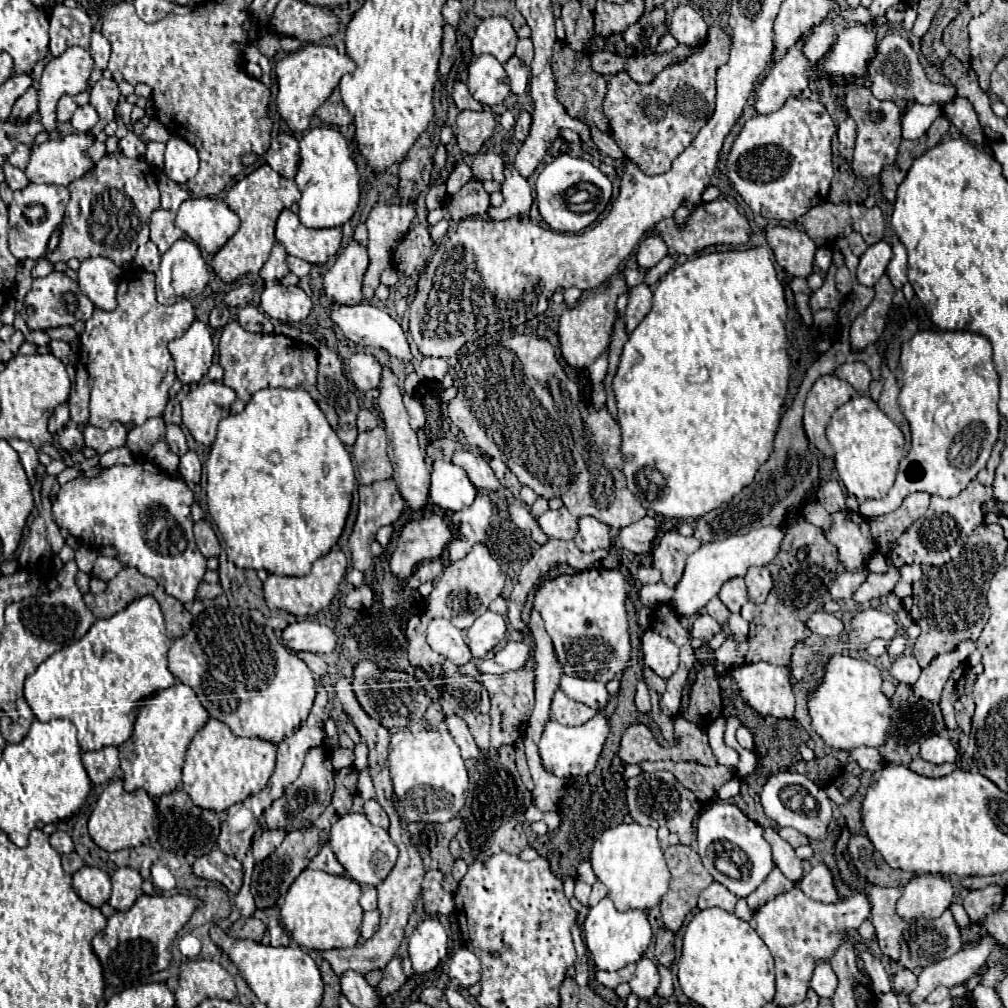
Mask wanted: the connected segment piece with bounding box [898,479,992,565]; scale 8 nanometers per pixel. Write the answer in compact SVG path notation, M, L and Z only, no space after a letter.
M976 479L968 483L968 487L950 499L942 499L938 495L932 495L930 507L922 519L918 519L912 525L912 531L904 533L898 543L906 543L906 549L912 551L912 559L920 559L922 565L944 565L948 559L956 557L964 543L968 541L968 535L984 521L982 505L992 499L992 487L984 487Z

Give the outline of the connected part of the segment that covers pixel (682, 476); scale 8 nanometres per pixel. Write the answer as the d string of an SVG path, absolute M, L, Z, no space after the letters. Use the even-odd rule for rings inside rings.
M754 247L746 251L716 251L698 255L692 261L688 259L684 264L676 264L659 282L654 297L652 297L652 309L644 317L644 321L630 333L628 343L624 345L620 367L614 377L614 393L618 403L618 423L622 429L622 453L624 453L624 475L628 479L630 491L644 503L648 511L654 511L664 517L702 517L708 511L720 507L722 503L728 503L734 495L738 495L748 483L752 483L756 471L768 461L772 453L774 435L780 423L782 405L788 391L788 379L790 379L790 355L786 345L786 297L784 287L776 277L776 269L772 263L772 251L768 247ZM658 473L662 475L664 483L658 487Z

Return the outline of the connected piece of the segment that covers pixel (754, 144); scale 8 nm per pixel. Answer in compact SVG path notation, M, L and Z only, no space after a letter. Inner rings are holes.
M788 99L786 105L770 115L754 115L744 123L742 131L732 143L726 161L726 175L730 179L732 189L740 195L740 199L764 219L770 221L794 221L808 213L812 207L826 203L830 181L832 181L832 135L836 133L836 125L824 105L810 99Z

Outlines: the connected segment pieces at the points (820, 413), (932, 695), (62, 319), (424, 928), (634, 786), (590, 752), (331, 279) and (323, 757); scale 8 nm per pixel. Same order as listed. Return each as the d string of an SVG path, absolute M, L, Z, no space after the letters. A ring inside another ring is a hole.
M830 373L830 375L822 375L806 397L804 431L806 431L808 441L812 445L816 445L816 449L820 453L824 453L826 457L834 455L834 449L828 443L826 433L824 433L826 423L828 423L830 415L852 397L852 393L854 393L854 389L848 381Z
M966 639L966 641L962 641L956 649L934 657L932 663L922 671L920 679L912 685L914 695L938 703L938 701L940 701L940 693L942 693L942 687L946 685L952 669L954 669L956 665L960 665L974 649L976 649L974 641Z
M50 273L48 277L34 279L24 299L24 321L30 329L50 329L74 325L76 321L88 321L92 317L92 311L92 301L78 289L78 283L72 281L66 273Z
M426 917L420 921L410 939L408 955L416 973L432 971L448 953L448 935L436 917Z
M656 771L656 773L642 773L634 779L626 781L626 801L630 815L636 823L646 825L648 823L648 813L654 819L662 819L666 827L680 837L680 843L692 845L696 843L696 831L694 831L694 819L700 813L700 801L692 791L682 787L678 779L670 771Z
M598 711L596 717L584 723L582 727L566 727L566 725L560 725L556 719L548 719L548 723L544 725L542 739L538 743L542 765L546 771L554 773L560 779L586 777L596 767L596 761L598 761L598 755L602 753L602 745L606 737L608 737L608 719L604 717L602 711Z
M352 241L338 255L332 269L324 275L324 291L330 301L336 303L360 303L362 279L368 269L368 249L366 245Z
M312 747L306 753L304 767L302 767L298 779L294 783L290 783L284 789L284 795L280 799L276 799L264 811L264 821L268 827L284 827L286 831L304 829L304 827L312 825L320 817L320 813L328 807L332 793L334 793L334 767L332 767L330 753L326 751L326 747Z

